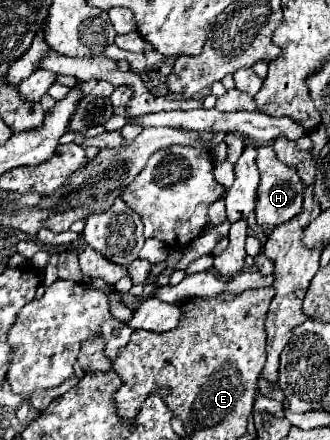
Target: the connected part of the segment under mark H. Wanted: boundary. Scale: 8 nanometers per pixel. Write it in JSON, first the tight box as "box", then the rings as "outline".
{"box":[256,147,306,229],"outline":[[[258,147],[258,171],[260,171],[260,185],[258,185],[258,207],[256,207],[256,221],[262,227],[274,229],[280,223],[290,221],[302,211],[302,199],[306,185],[300,181],[294,167],[286,167],[274,153],[272,147]]]}

